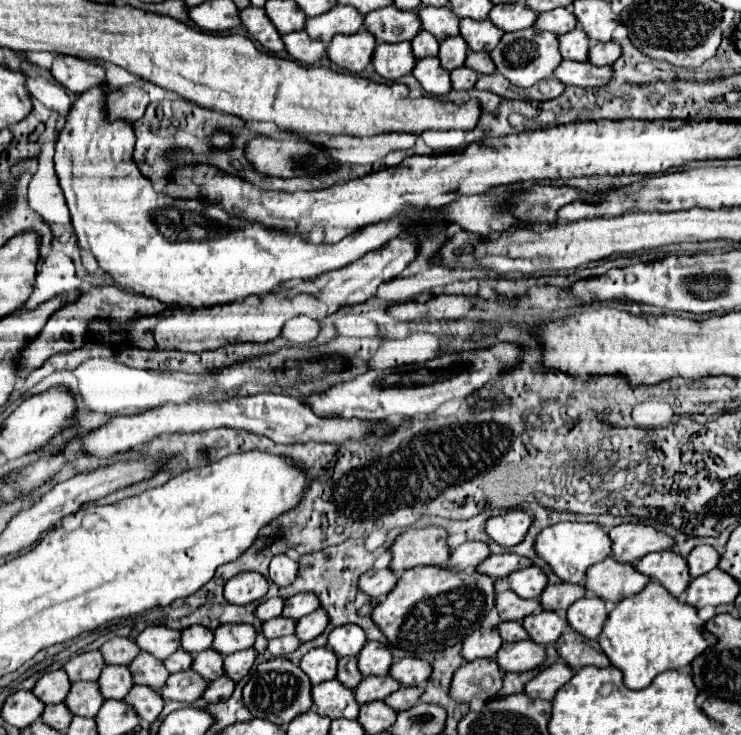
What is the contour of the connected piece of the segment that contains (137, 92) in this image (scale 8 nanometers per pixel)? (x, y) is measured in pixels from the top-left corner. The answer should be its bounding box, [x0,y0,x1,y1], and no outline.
[104,86,148,122]

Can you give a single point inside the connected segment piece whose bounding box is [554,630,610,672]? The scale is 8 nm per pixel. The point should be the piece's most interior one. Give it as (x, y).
(577, 652)

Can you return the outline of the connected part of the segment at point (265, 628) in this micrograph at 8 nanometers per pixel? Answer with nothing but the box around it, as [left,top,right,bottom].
[262,616,296,640]

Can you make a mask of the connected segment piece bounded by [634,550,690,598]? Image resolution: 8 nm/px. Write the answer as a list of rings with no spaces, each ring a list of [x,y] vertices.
[[[662,550],[662,552],[652,552],[644,558],[640,558],[634,564],[636,572],[650,576],[654,582],[660,582],[672,596],[680,596],[690,582],[688,566],[686,560],[672,550]]]

